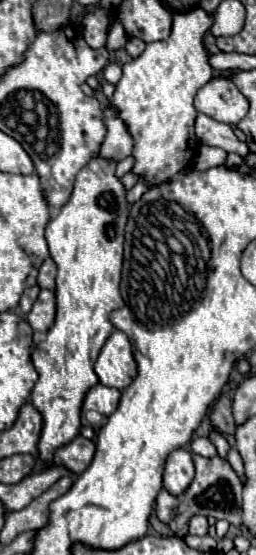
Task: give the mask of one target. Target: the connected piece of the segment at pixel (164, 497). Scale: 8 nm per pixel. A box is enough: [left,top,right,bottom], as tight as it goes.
[154,490,178,524]

